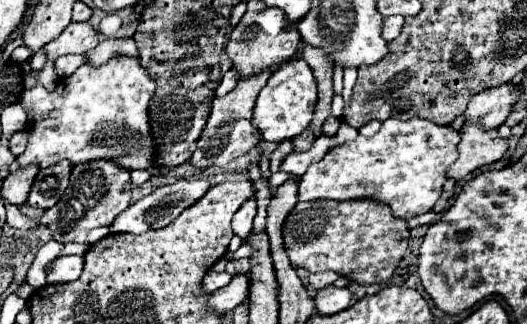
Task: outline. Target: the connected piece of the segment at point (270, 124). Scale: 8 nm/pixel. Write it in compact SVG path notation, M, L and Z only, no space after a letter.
M296 57L284 63L278 71L274 71L266 87L260 91L252 123L262 131L262 139L280 143L284 139L300 135L308 127L308 123L312 121L314 105L316 105L316 79L308 63L304 63L302 57Z

